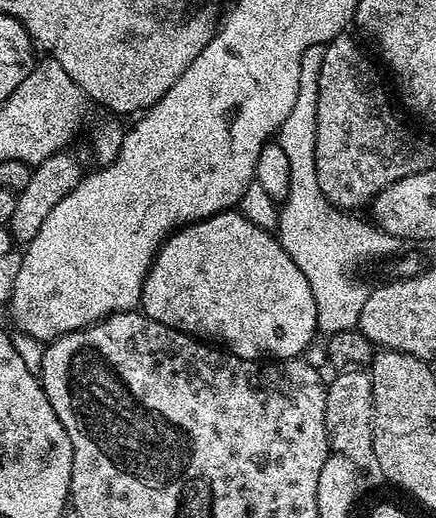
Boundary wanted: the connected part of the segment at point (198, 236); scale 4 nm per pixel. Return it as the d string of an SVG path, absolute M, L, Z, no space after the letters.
M236 209L225 210L221 214L213 214L209 218L202 218L200 222L178 229L166 241L165 245L157 251L157 257L152 270L149 272L145 292L139 306L151 320L162 322L176 330L182 330L184 334L192 334L195 338L208 340L213 344L220 344L224 349L237 354L241 358L297 360L304 355L301 353L312 344L313 337L318 337L319 334L317 329L317 305L315 304L315 296L311 296L311 284L307 284L307 276L303 276L303 272L299 272L295 260L291 260L291 256L287 256L285 249L281 247L280 242L270 231L257 227Z

